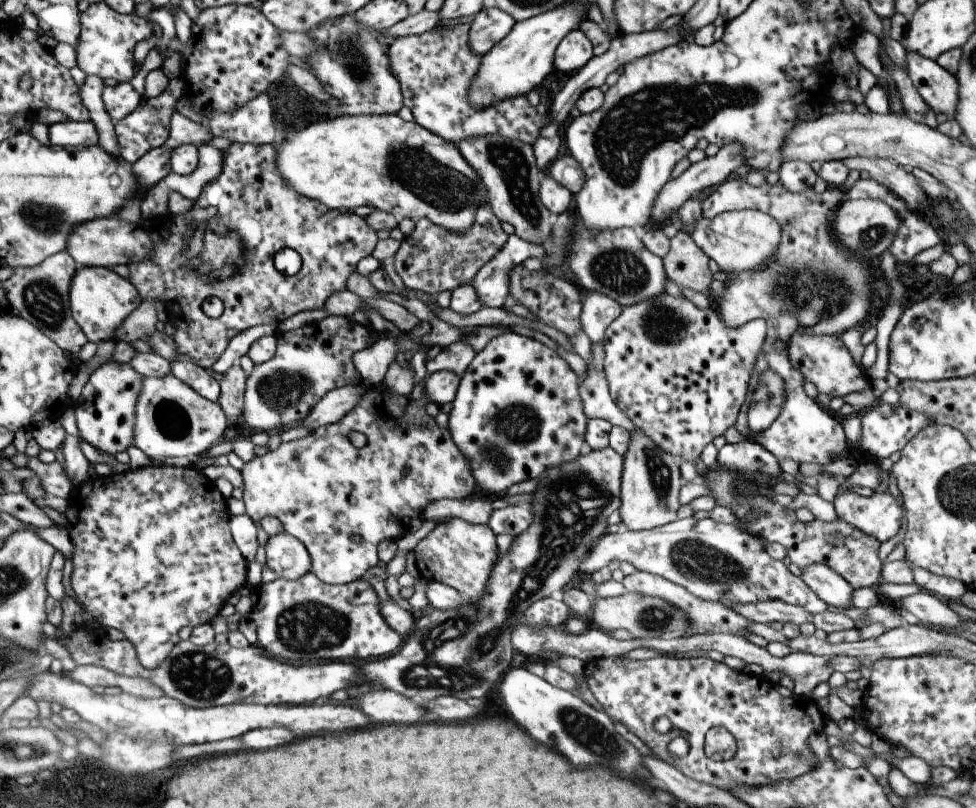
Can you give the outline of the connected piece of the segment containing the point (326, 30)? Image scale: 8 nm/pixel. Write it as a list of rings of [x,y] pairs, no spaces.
[[[349,13],[327,19],[304,34],[307,34],[317,45],[317,49],[305,58],[310,66],[310,72],[330,97],[335,97],[340,101],[343,115],[395,114],[403,107],[403,93],[401,85],[391,71],[391,61],[387,54],[390,44],[384,31],[365,26],[355,18],[355,13]]]

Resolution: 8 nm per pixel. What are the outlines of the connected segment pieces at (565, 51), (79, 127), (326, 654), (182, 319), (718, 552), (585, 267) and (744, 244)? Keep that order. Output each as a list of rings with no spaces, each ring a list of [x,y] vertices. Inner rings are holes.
[[[579,29],[570,32],[559,43],[555,53],[554,67],[568,75],[583,68],[595,55],[593,44]]]
[[[91,121],[60,122],[48,126],[51,145],[93,146],[99,144],[96,126]]]
[[[307,573],[305,576],[294,581],[280,577],[278,580],[274,580],[274,582],[268,584],[261,583],[255,588],[252,588],[250,598],[252,600],[252,609],[250,610],[248,618],[256,623],[258,627],[258,641],[256,644],[266,652],[267,656],[275,657],[283,661],[294,660],[294,662],[298,662],[298,660],[300,660],[300,662],[304,662],[304,660],[320,660],[320,658],[328,661],[344,661],[352,660],[352,658],[354,658],[354,660],[368,660],[380,658],[380,656],[390,657],[391,654],[394,655],[403,646],[406,640],[404,636],[400,635],[396,630],[393,630],[384,621],[384,618],[382,618],[379,612],[377,593],[374,591],[371,584],[364,579],[342,585],[328,585],[322,582],[322,580],[319,580],[313,573]]]
[[[232,143],[228,146],[228,150],[222,151],[222,157],[223,168],[221,174],[204,186],[200,197],[196,202],[193,202],[192,210],[180,215],[170,213],[169,216],[162,217],[159,221],[156,221],[155,228],[148,233],[150,238],[152,238],[151,244],[153,245],[149,256],[145,260],[129,263],[127,265],[128,269],[130,269],[130,277],[128,280],[136,288],[140,299],[142,301],[160,301],[166,305],[169,321],[176,329],[176,334],[172,336],[172,338],[177,352],[188,356],[191,363],[195,363],[203,369],[212,367],[222,356],[232,338],[241,332],[254,326],[278,324],[303,311],[322,309],[326,305],[327,299],[334,292],[347,289],[348,280],[350,276],[356,272],[358,263],[363,258],[372,255],[378,241],[377,233],[370,229],[370,226],[364,218],[361,218],[354,212],[331,210],[324,206],[324,204],[305,198],[304,196],[299,196],[294,190],[291,190],[278,175],[277,169],[275,168],[274,144],[257,146],[251,143]],[[284,248],[296,250],[296,252],[300,254],[302,267],[300,272],[296,275],[282,275],[276,270],[273,264],[273,257]],[[214,296],[219,297],[224,303],[224,314],[222,314],[220,318],[208,318],[202,309],[202,304],[208,298]]]
[[[687,517],[644,531],[628,530],[624,534],[606,533],[590,550],[589,556],[582,560],[579,574],[572,584],[579,583],[579,579],[582,577],[590,578],[594,572],[608,566],[610,562],[618,560],[621,564],[624,562],[632,564],[638,571],[647,571],[664,577],[665,580],[672,581],[673,584],[680,585],[687,592],[693,593],[699,600],[710,603],[718,601],[722,605],[726,605],[781,600],[790,605],[800,606],[812,615],[827,611],[826,602],[815,596],[815,593],[807,588],[801,578],[794,576],[782,561],[772,559],[765,551],[764,546],[760,538],[742,531],[739,526],[714,522],[710,517],[704,520]]]
[[[576,218],[564,264],[570,267],[570,272],[578,279],[578,286],[584,294],[606,294],[624,308],[664,293],[667,277],[663,260],[646,249],[631,227],[591,231],[583,224],[582,220]]]
[[[753,210],[725,211],[712,219],[701,217],[691,227],[689,236],[698,248],[718,263],[727,274],[754,269],[768,261],[778,249],[781,225],[768,214]]]

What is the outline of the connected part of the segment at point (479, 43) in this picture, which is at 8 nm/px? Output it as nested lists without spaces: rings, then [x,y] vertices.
[[[484,8],[472,22],[469,44],[476,55],[486,55],[498,42],[508,36],[516,22],[498,8]]]

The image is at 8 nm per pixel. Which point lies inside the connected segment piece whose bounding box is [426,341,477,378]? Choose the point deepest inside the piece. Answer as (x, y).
(456, 358)

